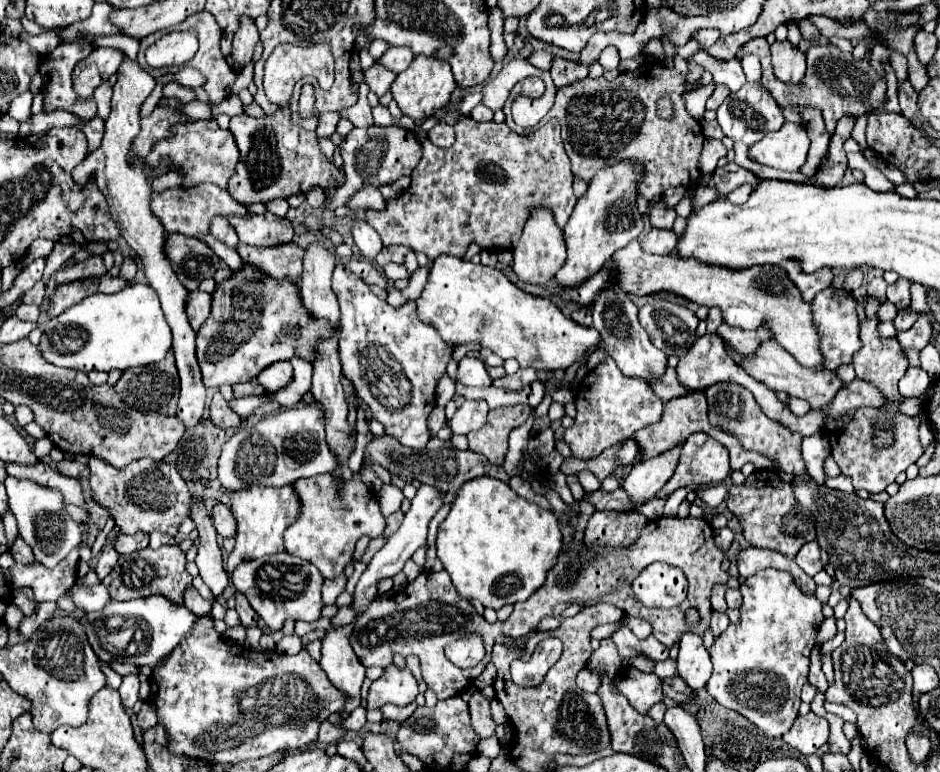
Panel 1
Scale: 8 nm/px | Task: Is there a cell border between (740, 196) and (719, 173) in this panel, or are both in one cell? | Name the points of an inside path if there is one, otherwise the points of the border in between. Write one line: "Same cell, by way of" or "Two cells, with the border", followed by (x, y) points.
Two cells, with the border (726, 197), (728, 194), (730, 194), (730, 192), (737, 190), (740, 186), (743, 186), (744, 184), (749, 184), (751, 187), (753, 187)

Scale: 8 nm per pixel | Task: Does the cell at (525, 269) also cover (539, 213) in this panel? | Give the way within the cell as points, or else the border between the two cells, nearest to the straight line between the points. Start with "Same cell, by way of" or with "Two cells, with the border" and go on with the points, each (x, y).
Same cell, by way of (530, 242)

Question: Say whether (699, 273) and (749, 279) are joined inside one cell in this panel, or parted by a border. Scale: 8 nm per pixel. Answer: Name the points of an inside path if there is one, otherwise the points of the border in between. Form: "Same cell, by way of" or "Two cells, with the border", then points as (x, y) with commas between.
Same cell, by way of (724, 276)

